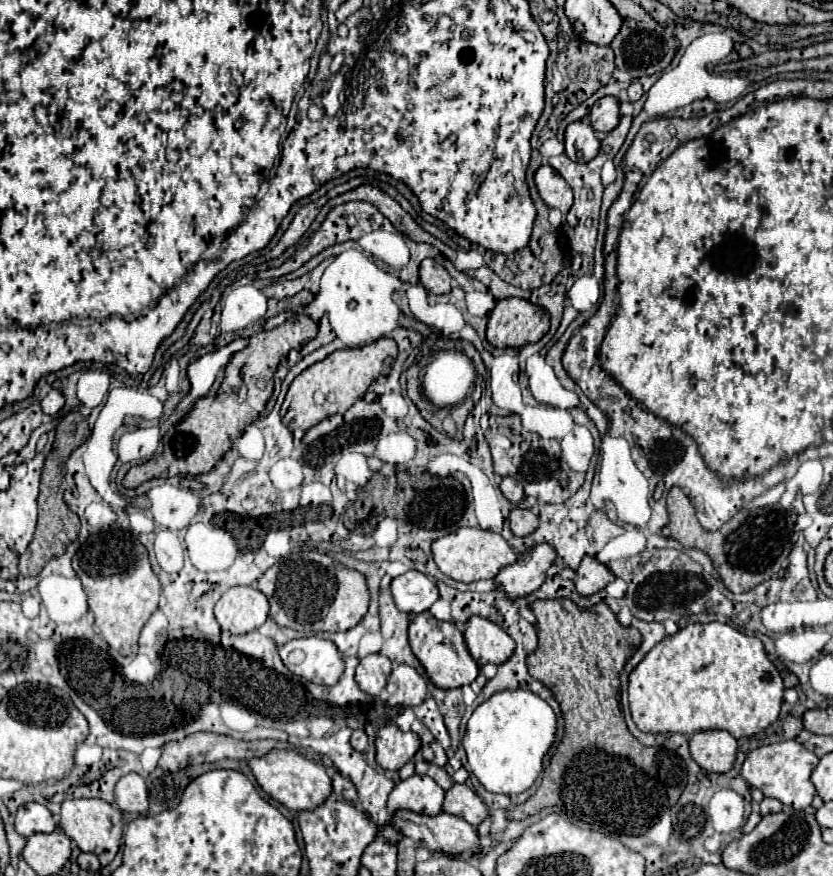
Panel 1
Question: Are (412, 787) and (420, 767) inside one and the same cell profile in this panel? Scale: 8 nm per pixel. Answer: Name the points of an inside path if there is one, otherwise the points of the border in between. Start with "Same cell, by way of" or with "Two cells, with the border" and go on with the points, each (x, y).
Two cells, with the border (416, 773), (420, 775), (429, 776), (429, 778), (435, 780), (435, 782), (439, 786), (441, 786), (441, 788), (443, 788), (443, 790), (445, 791)

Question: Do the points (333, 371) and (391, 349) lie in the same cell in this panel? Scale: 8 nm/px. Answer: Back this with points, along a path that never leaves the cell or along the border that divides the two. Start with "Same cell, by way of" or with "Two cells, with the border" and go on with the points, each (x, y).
Same cell, by way of (342, 370)

